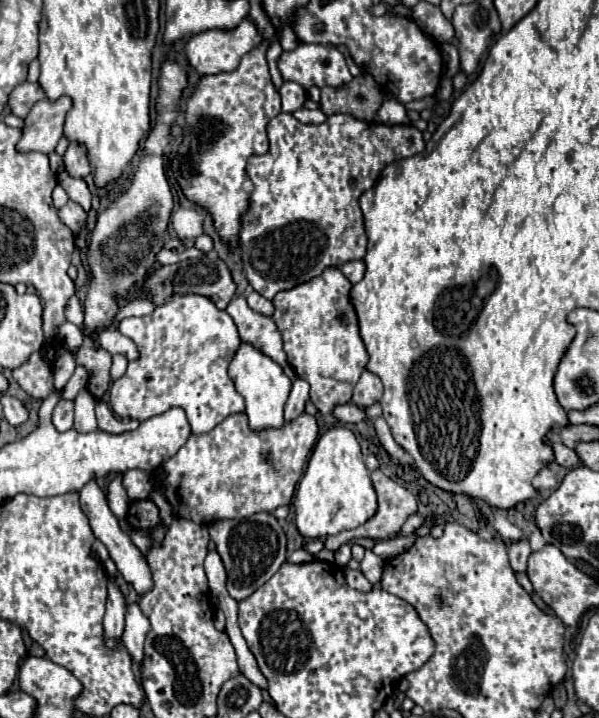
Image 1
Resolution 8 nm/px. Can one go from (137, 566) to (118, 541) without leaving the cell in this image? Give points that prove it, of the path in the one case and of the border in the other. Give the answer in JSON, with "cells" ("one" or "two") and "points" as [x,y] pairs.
{"cells":"one","points":[[126,545]]}

